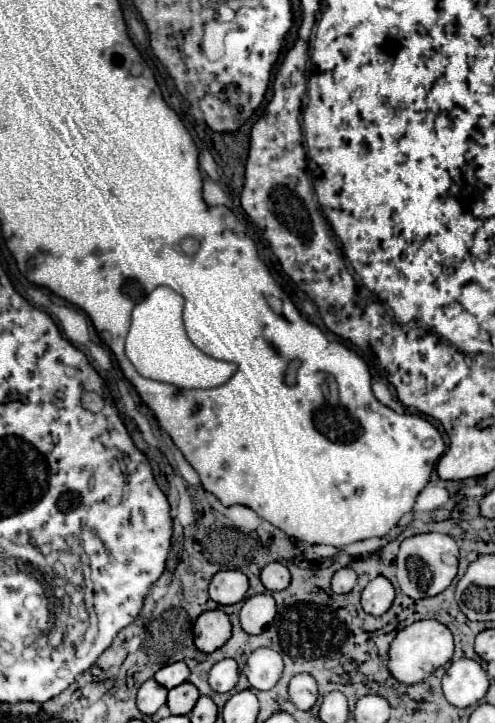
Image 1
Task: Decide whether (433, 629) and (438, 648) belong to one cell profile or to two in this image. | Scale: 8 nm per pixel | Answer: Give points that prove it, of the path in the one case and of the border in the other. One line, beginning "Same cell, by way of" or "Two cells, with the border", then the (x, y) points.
Same cell, by way of (437, 639)

